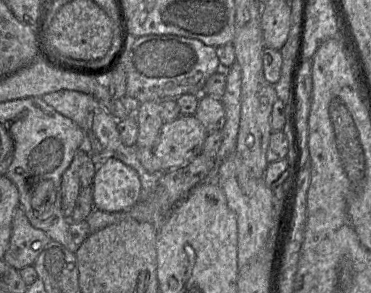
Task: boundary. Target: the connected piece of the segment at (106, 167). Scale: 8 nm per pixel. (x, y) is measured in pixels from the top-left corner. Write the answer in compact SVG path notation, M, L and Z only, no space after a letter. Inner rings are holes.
M108 158L99 164L92 189L96 209L123 212L139 201L141 182L133 168L116 158Z

